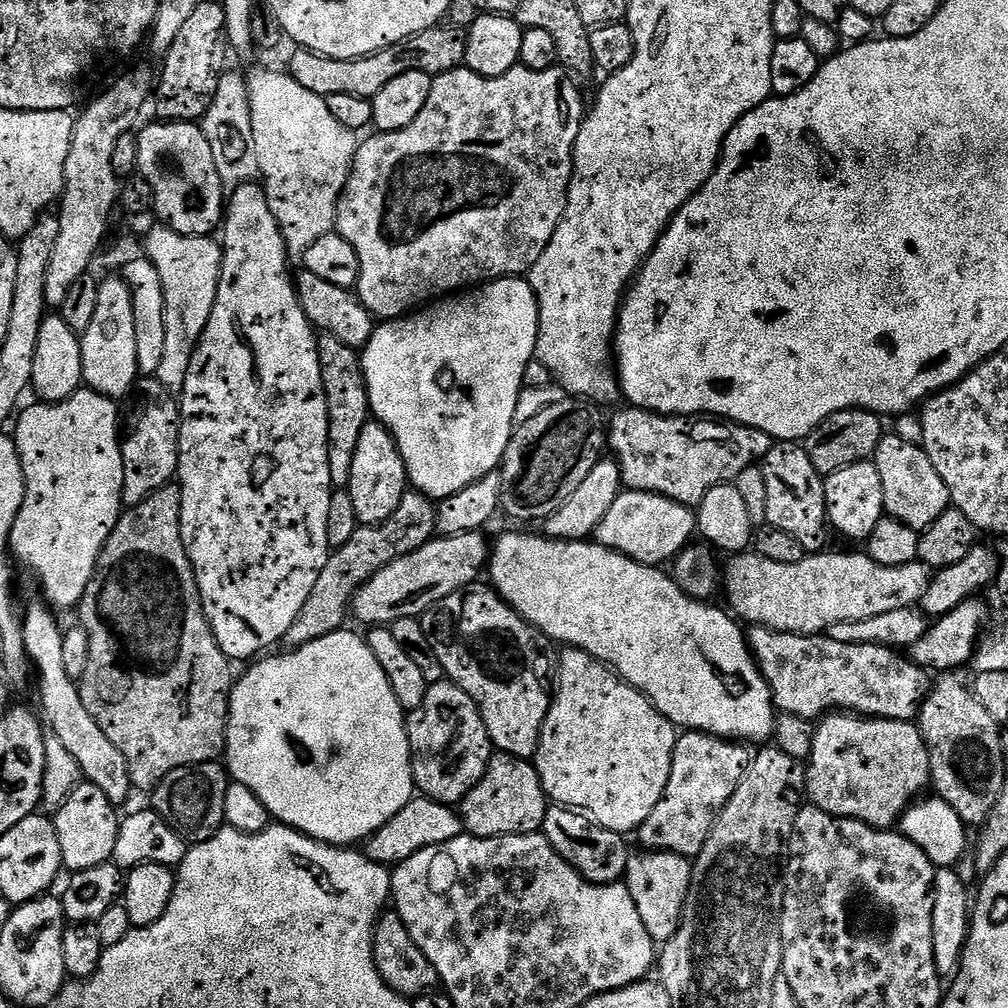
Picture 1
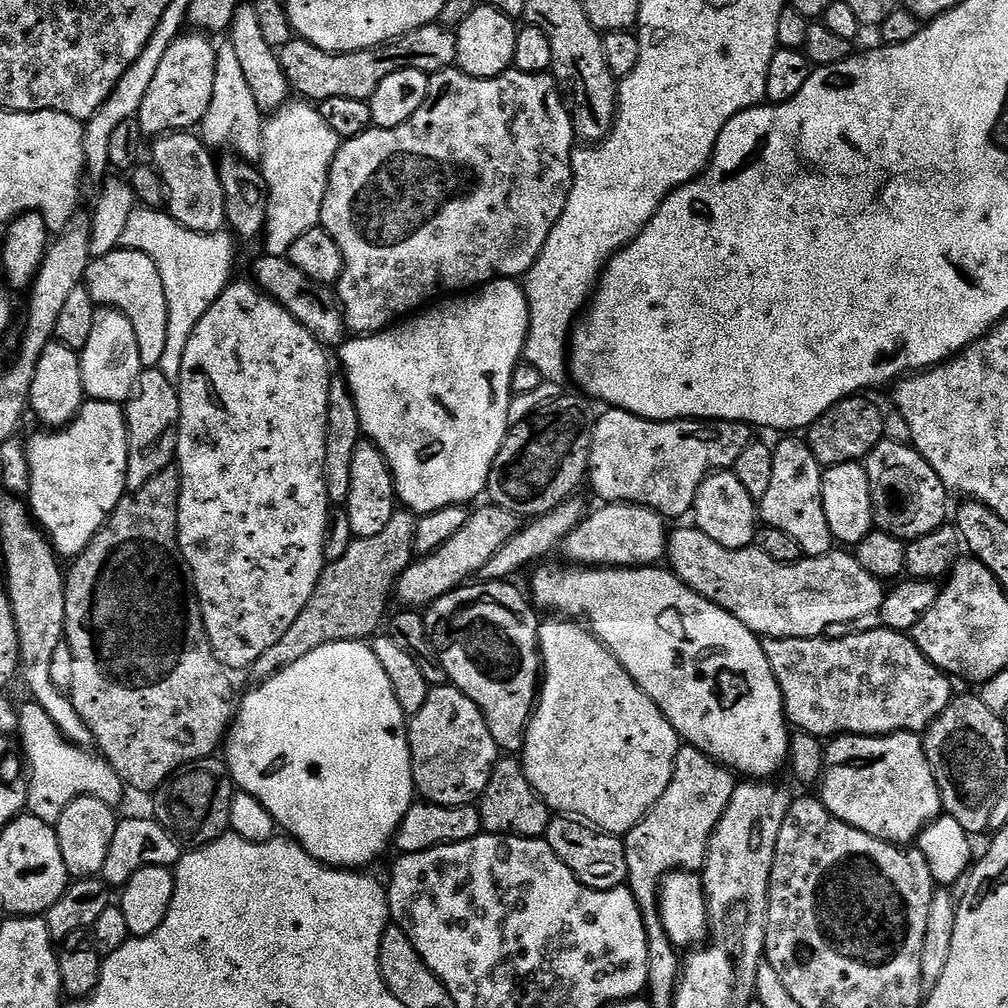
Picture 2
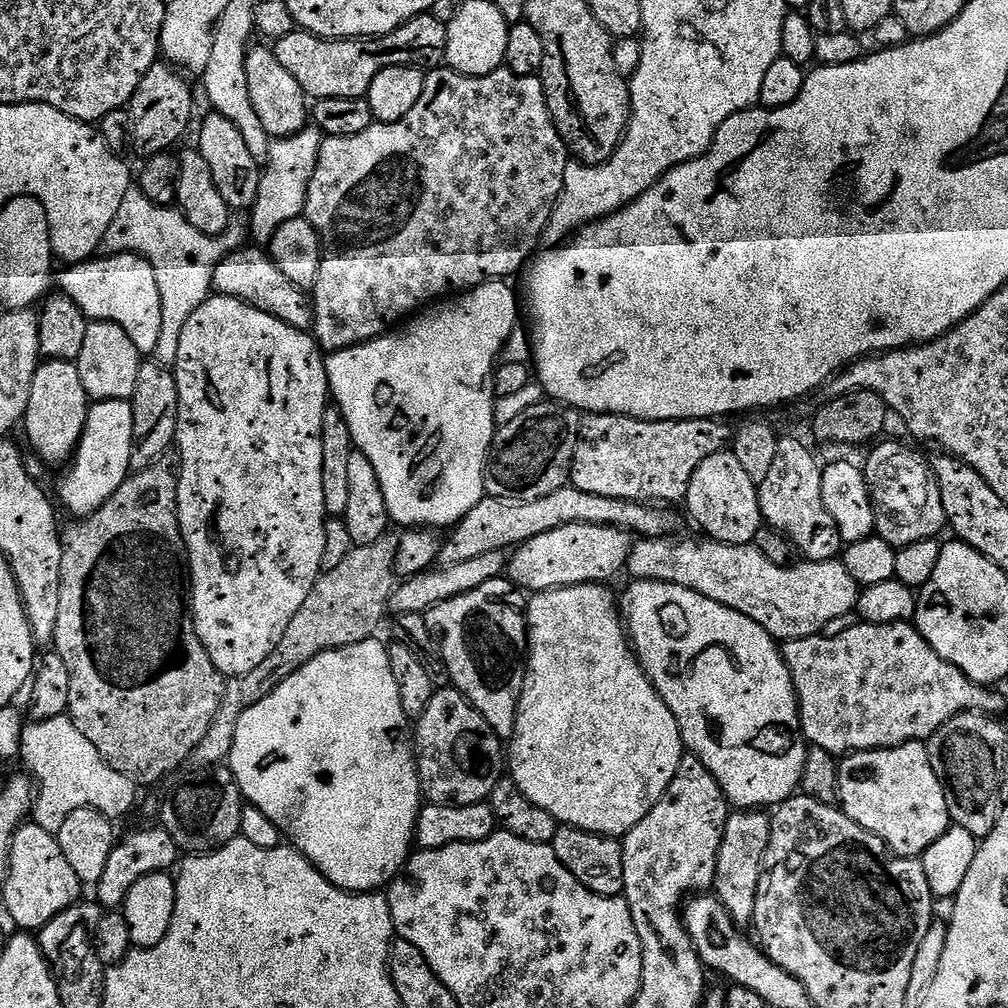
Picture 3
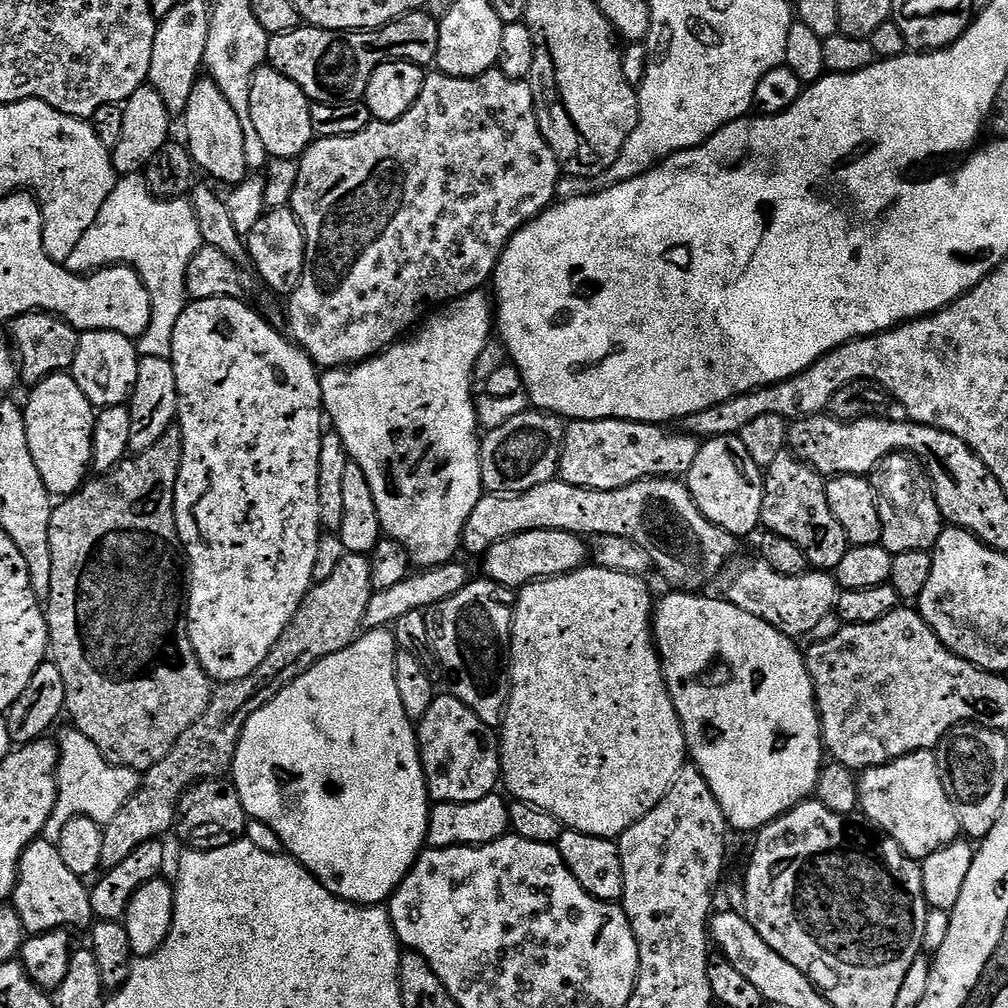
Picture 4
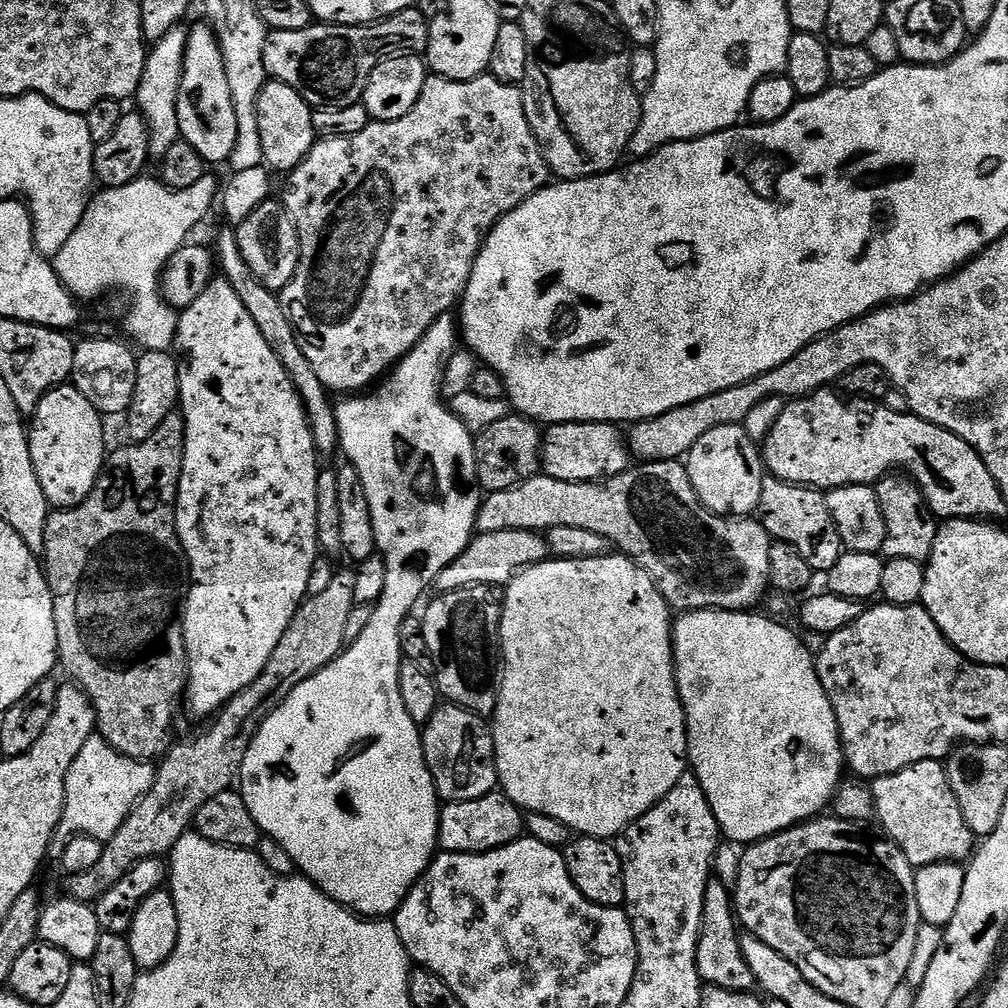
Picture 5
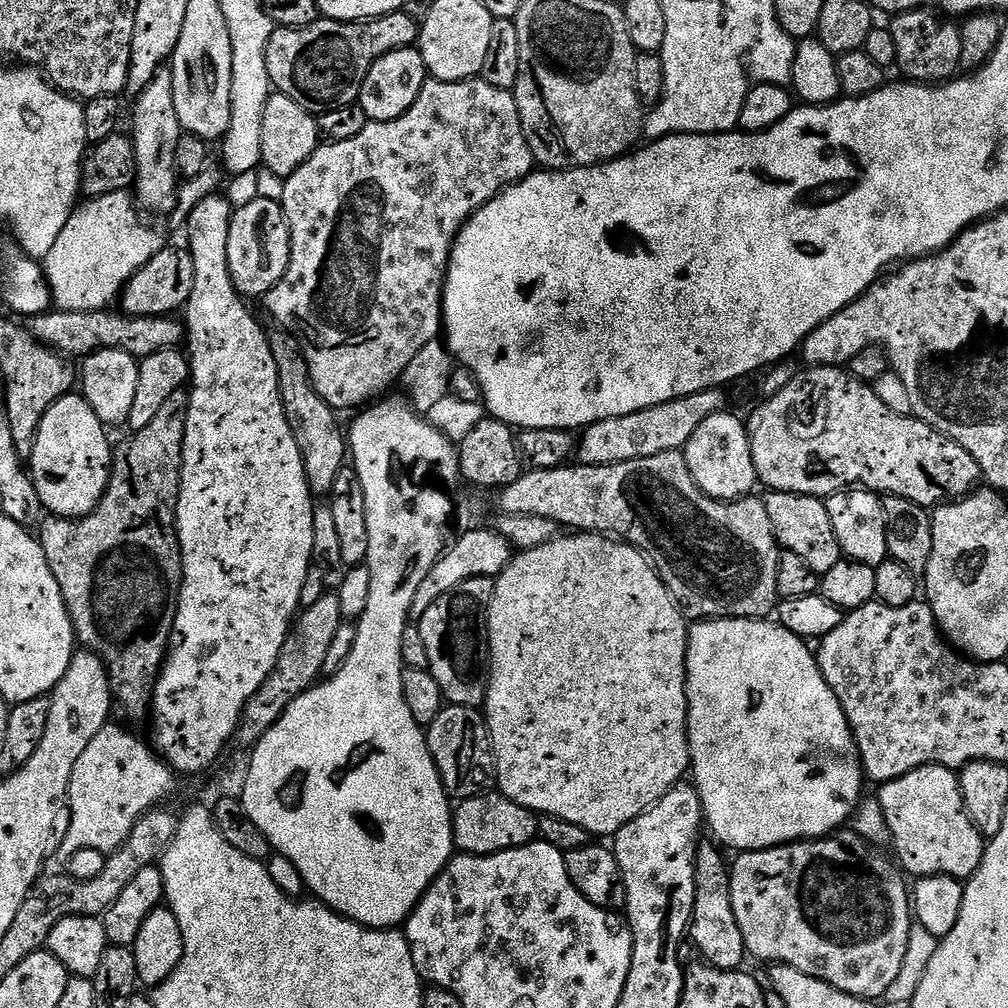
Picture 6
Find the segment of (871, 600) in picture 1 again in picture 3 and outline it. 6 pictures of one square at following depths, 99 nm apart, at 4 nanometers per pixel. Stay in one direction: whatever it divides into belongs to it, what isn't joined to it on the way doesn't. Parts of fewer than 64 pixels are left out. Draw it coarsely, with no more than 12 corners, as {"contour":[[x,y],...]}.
{"contour":[[640,538],[627,575],[694,590],[773,640],[857,611],[843,559]]}

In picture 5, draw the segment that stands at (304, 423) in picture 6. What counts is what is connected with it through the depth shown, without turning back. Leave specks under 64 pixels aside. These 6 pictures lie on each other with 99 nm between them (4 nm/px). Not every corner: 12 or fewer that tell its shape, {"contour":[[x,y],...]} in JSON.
{"contour":[[217,234],[223,279],[278,354],[304,403],[317,453],[340,448],[336,404],[314,374],[279,295]]}

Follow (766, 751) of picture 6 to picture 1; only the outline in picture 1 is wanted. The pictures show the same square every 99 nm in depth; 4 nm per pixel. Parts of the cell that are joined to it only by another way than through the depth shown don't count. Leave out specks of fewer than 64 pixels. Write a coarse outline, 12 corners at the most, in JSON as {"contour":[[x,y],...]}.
{"contour":[[508,532],[491,587],[677,729],[769,739],[745,629],[667,571]]}

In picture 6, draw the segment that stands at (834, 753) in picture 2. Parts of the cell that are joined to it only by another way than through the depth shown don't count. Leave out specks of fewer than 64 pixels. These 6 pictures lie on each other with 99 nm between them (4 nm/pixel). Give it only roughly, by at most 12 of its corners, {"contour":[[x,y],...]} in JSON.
{"contour":[[941,764],[878,799],[912,878],[980,869],[986,841]]}

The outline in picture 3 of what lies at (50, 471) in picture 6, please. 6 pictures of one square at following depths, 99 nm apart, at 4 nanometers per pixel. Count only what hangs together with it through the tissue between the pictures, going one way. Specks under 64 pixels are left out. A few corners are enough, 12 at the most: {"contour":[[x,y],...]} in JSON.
{"contour":[[44,360],[22,421],[46,463],[67,465],[90,397],[71,360]]}

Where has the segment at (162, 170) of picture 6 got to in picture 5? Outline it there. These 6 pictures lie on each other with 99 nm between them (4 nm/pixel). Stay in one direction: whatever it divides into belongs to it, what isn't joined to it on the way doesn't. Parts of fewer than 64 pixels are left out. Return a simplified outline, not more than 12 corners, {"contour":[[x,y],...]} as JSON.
{"contour":[[189,29],[151,45],[134,97],[163,158],[180,140],[178,90]]}

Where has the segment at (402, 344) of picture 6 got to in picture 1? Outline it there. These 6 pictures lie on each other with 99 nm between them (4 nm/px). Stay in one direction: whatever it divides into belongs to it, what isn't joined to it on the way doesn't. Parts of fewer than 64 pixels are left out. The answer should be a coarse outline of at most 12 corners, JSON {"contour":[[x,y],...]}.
{"contour":[[563,66],[432,77],[335,231],[377,321],[523,277],[586,115]]}

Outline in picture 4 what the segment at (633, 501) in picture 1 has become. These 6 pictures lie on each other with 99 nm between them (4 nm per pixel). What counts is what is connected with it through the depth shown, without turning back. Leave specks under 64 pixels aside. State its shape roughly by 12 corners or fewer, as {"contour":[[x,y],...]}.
{"contour":[[562,530],[494,542],[483,575],[501,589],[585,567],[590,548]]}

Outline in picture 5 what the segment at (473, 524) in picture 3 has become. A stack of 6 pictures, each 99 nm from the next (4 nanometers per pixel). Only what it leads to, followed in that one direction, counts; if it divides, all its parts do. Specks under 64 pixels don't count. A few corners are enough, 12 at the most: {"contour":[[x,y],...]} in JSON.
{"contour":[[680,460],[487,493],[477,533],[578,526],[669,608],[755,609],[772,535]]}

